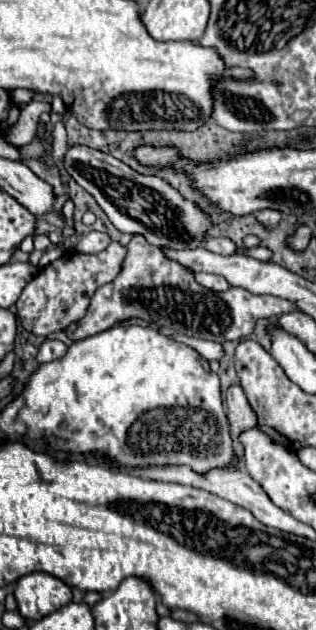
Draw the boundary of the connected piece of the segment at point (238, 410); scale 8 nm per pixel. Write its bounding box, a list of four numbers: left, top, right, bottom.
[226,384,256,462]

